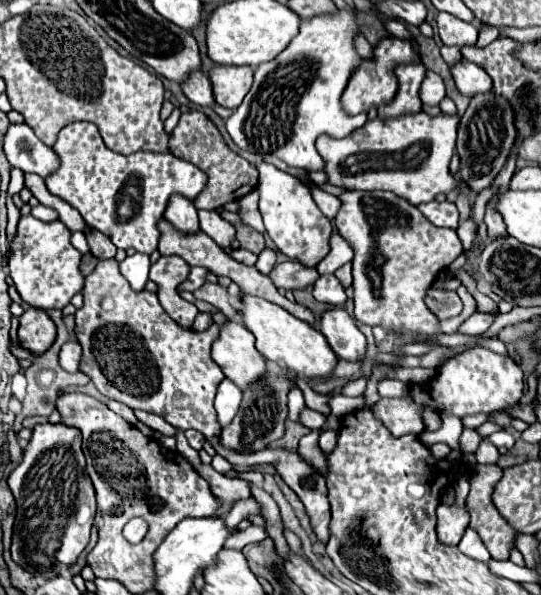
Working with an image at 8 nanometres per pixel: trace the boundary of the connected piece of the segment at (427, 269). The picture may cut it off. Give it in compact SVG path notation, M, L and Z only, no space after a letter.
M351 190L339 198L343 206L335 216L335 226L355 252L355 318L367 326L381 326L389 334L417 334L417 344L425 344L431 350L439 348L431 338L443 332L437 316L425 306L425 296L437 280L437 272L463 252L457 232L429 224L417 206L393 192Z

